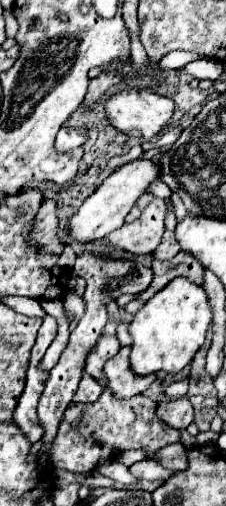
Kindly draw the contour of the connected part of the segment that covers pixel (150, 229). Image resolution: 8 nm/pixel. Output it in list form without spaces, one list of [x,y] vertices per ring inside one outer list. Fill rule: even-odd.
[[[156,198],[152,200],[144,210],[142,216],[130,224],[124,224],[120,230],[114,230],[112,234],[108,234],[104,238],[104,242],[108,244],[108,250],[104,252],[104,256],[110,250],[126,250],[130,254],[152,254],[154,248],[158,248],[160,238],[164,234],[164,218],[166,218],[166,210],[172,204],[166,204],[164,200]]]

